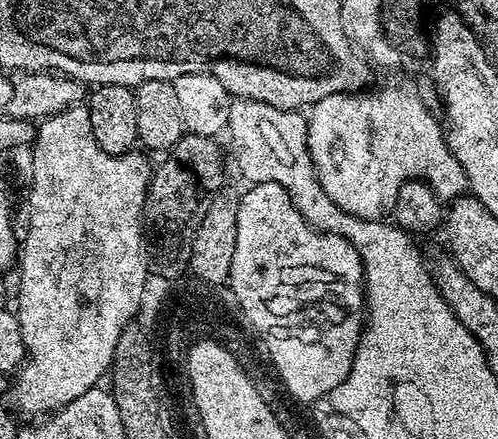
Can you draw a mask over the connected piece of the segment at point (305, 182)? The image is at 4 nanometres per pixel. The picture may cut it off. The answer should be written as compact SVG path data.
M236 100L232 103L228 127L245 183L253 185L274 182L282 186L290 194L295 208L306 217L312 227L321 231L347 237L348 228L352 228L352 224L366 223L366 219L342 210L322 188L309 152L307 117L301 111L274 107L257 100Z

